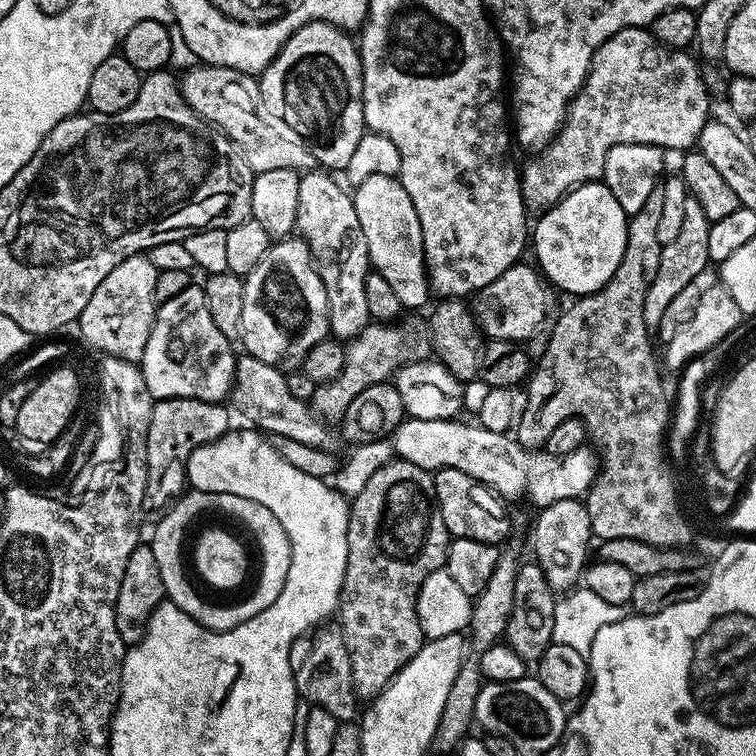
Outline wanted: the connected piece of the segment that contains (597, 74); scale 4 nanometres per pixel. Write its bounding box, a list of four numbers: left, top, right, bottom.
[520,27,708,214]

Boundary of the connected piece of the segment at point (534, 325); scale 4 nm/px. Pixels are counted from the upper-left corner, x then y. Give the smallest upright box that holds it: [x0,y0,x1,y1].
[470,263,553,342]

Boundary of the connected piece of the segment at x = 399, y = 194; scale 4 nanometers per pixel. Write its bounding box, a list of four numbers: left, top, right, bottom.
[351,174,430,310]

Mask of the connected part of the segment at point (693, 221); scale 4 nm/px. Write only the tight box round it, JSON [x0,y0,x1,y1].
[644,196,710,330]

